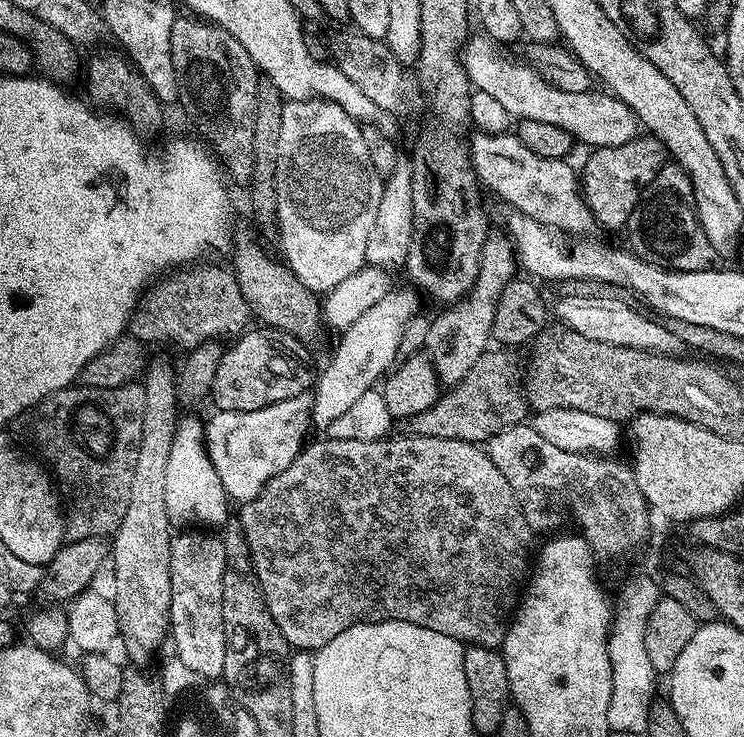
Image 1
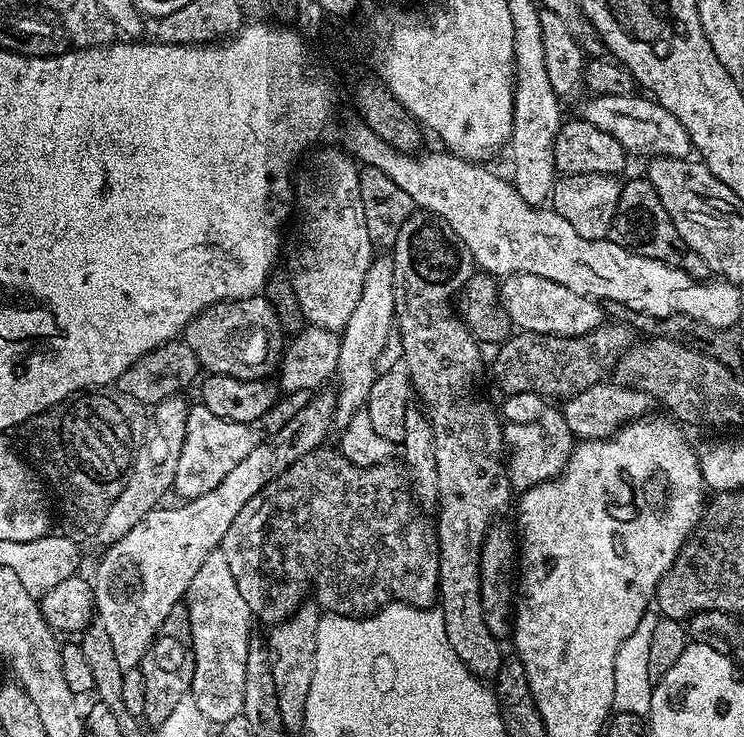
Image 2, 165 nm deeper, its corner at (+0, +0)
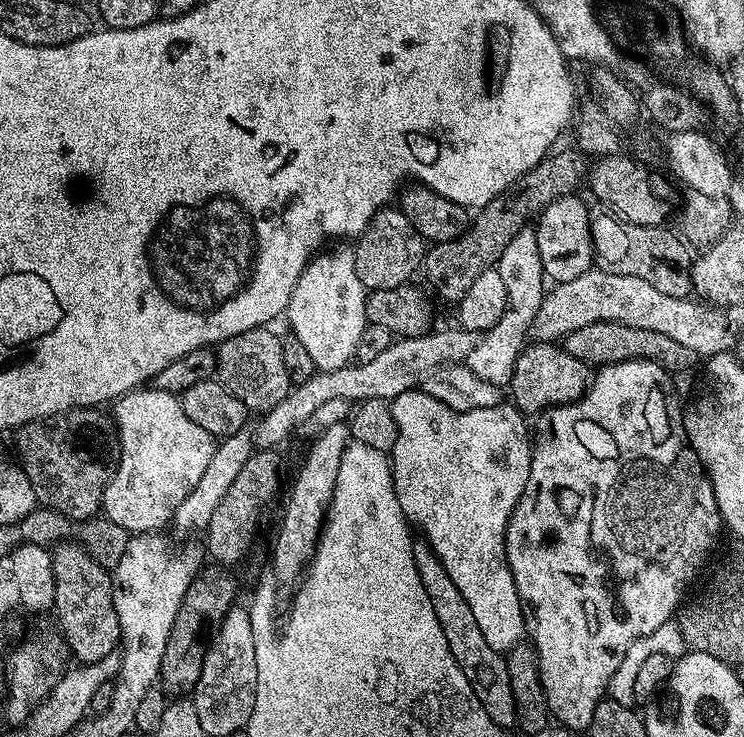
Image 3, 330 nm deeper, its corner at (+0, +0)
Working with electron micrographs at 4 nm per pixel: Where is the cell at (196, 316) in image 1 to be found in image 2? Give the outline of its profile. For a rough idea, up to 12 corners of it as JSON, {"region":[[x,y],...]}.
{"region":[[260,294],[210,305],[182,339],[201,369],[271,377],[286,333]]}

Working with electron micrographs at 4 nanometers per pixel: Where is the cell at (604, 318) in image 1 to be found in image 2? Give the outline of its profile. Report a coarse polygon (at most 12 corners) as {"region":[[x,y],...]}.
{"region":[[538,274],[499,281],[500,301],[521,332],[590,334],[601,301]]}

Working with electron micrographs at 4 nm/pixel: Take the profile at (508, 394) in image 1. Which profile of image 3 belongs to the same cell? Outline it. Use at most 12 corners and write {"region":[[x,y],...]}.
{"region":[[622,322],[563,337],[589,366],[649,360],[670,374],[698,363],[682,342]]}

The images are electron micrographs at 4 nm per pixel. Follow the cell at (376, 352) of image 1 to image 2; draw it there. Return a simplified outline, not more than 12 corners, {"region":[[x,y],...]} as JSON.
{"region":[[317,391],[214,490],[103,549],[94,612],[140,667],[238,510],[333,429]]}

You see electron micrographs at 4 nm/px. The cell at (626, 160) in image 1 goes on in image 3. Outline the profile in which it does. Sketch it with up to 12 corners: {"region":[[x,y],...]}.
{"region":[[573,194],[534,224],[544,275],[556,284],[594,264],[592,216]]}

